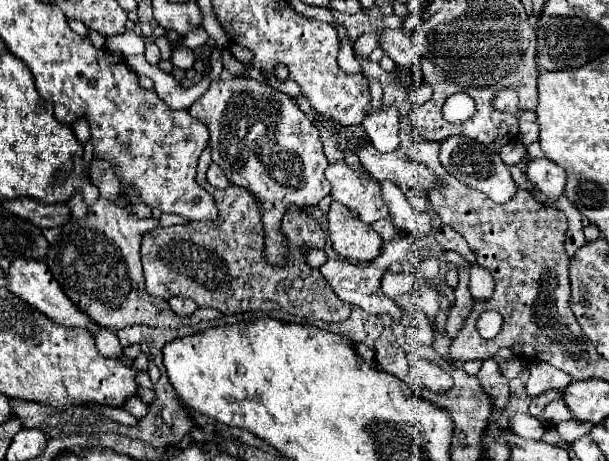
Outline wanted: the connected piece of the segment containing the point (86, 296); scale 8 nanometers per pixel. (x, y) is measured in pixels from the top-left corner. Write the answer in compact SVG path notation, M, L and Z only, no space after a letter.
M94 158L90 164L90 178L100 190L98 202L88 208L82 220L62 226L58 240L50 244L50 250L44 258L48 270L62 286L64 294L74 302L74 306L98 326L114 332L134 324L174 328L180 324L196 324L200 320L220 318L222 314L214 308L198 308L190 318L180 318L170 310L166 300L148 296L144 292L144 274L140 268L138 248L142 234L156 226L148 226L148 220L152 218L132 218L124 206L116 204L116 200L122 196L122 184L112 162Z

